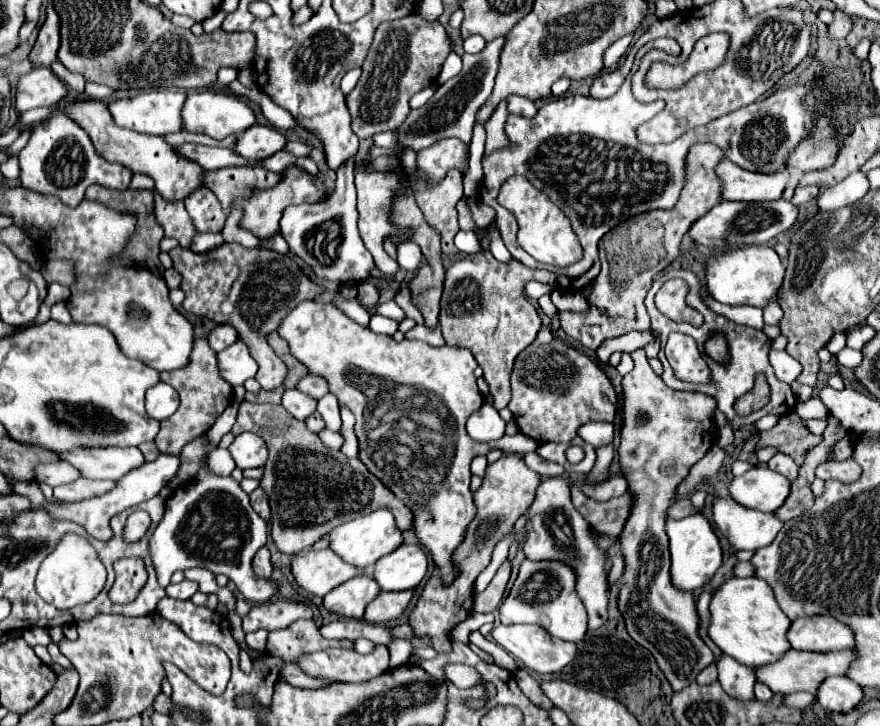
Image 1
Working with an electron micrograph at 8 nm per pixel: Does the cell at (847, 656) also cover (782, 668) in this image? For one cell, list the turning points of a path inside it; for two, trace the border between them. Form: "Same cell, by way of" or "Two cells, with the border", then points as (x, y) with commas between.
Same cell, by way of (814, 666)

